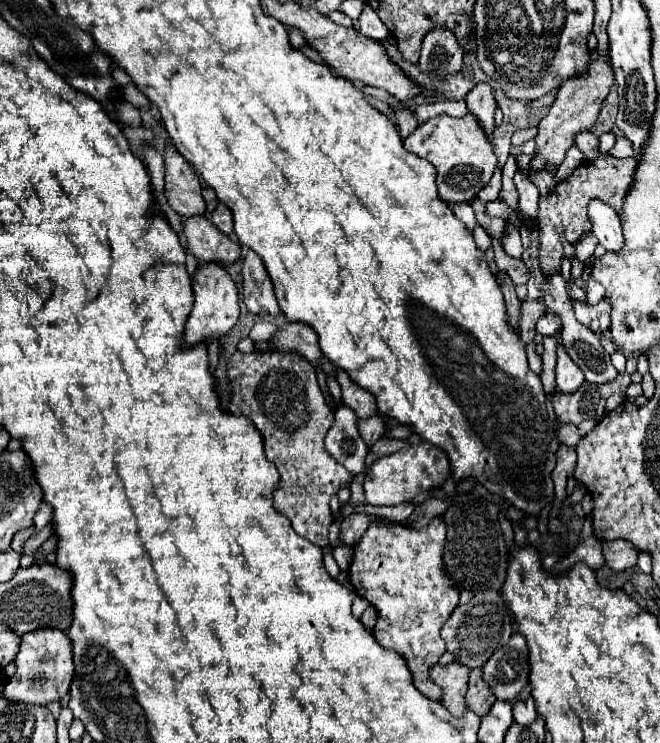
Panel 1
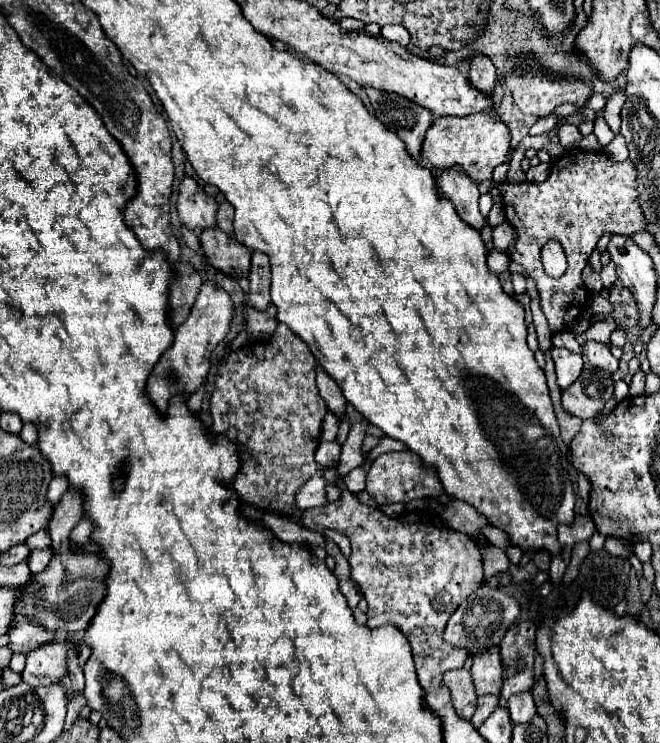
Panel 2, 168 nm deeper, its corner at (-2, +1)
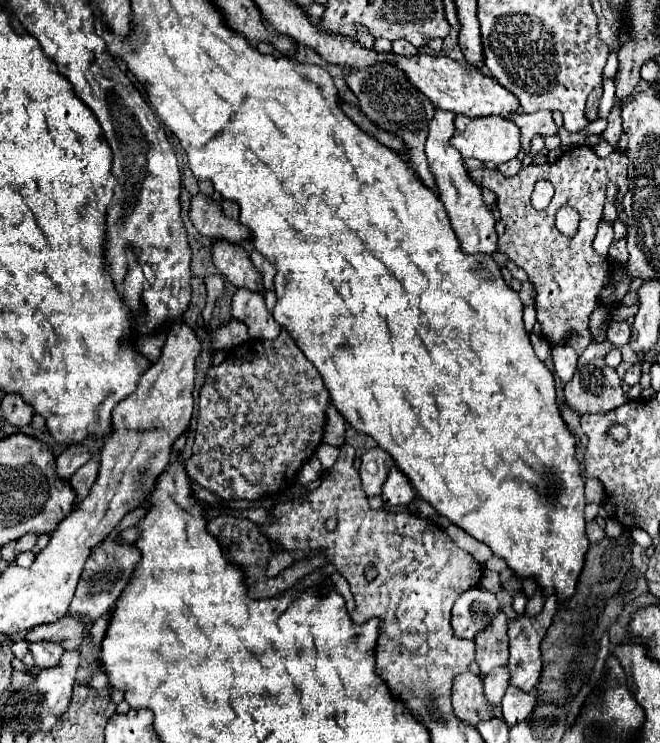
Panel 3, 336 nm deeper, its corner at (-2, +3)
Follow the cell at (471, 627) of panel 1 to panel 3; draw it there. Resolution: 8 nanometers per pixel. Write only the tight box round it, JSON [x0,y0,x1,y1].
[453,585,499,639]

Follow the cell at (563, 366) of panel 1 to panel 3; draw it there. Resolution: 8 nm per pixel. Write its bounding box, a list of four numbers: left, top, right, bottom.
[553,345,577,383]

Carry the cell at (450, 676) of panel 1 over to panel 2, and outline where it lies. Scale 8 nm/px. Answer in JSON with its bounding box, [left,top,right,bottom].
[443,667,477,721]

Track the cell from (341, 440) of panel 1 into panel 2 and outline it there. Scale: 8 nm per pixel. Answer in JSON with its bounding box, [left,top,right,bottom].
[315,439,341,467]

